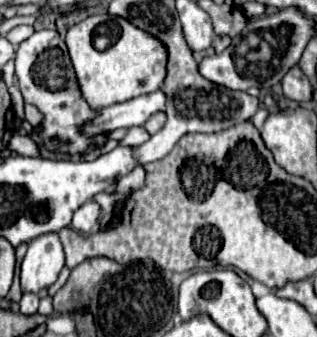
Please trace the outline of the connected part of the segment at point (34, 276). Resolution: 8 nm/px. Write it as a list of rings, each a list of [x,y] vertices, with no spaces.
[[[46,233],[28,243],[20,267],[20,283],[24,293],[38,293],[50,287],[64,267],[64,249],[58,233]]]

